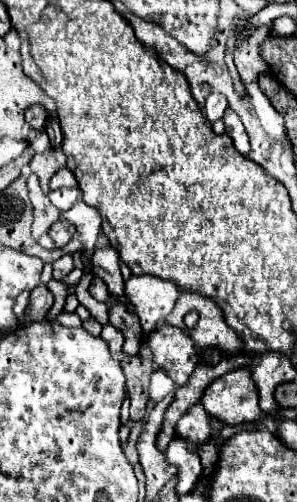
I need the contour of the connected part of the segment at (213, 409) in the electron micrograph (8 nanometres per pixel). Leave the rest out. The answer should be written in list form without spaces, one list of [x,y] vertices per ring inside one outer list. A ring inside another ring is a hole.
[[[238,368],[216,378],[202,396],[204,408],[228,426],[262,418],[258,406],[258,388],[248,368]]]

